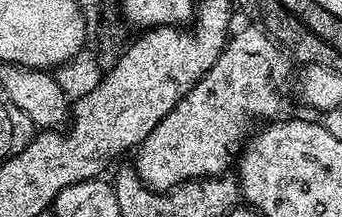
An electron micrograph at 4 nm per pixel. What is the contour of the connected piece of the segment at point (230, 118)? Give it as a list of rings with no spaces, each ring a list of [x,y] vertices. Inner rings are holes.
[[[249,25],[249,26],[250,27],[244,28],[243,31],[235,30],[233,32],[233,34],[231,34],[229,36],[226,48],[223,49],[222,52],[220,53],[220,57],[216,61],[216,65],[212,65],[212,69],[208,73],[204,73],[204,77],[199,81],[199,83],[197,83],[197,85],[195,85],[195,87],[192,88],[190,90],[190,92],[188,94],[186,94],[186,96],[184,96],[181,99],[181,101],[178,102],[178,104],[176,104],[175,107],[170,110],[170,112],[168,113],[168,117],[164,117],[164,121],[160,121],[160,125],[156,125],[156,129],[152,129],[152,133],[148,133],[148,137],[144,137],[144,141],[136,149],[136,154],[133,156],[133,158],[135,157],[135,159],[132,160],[132,166],[133,166],[134,170],[137,171],[138,176],[141,177],[142,184],[144,184],[145,187],[151,187],[153,189],[153,191],[171,191],[173,189],[173,187],[178,187],[178,186],[181,185],[181,183],[188,183],[188,182],[190,182],[191,179],[212,179],[212,178],[221,176],[223,174],[223,172],[225,172],[225,171],[222,171],[222,170],[224,170],[225,167],[229,165],[229,163],[230,163],[230,166],[231,166],[231,164],[233,164],[235,162],[236,154],[238,152],[241,152],[248,136],[251,134],[252,126],[250,127],[250,122],[253,121],[254,115],[255,115],[256,118],[262,119],[262,120],[258,120],[258,121],[273,121],[273,120],[279,118],[279,116],[281,116],[283,114],[281,87],[285,85],[286,78],[288,78],[289,75],[290,75],[290,63],[292,64],[291,56],[287,55],[286,52],[283,51],[282,48],[279,47],[278,44],[275,43],[274,40],[271,39],[270,36],[267,35],[266,32],[262,30],[261,27],[259,27],[257,25]]]

